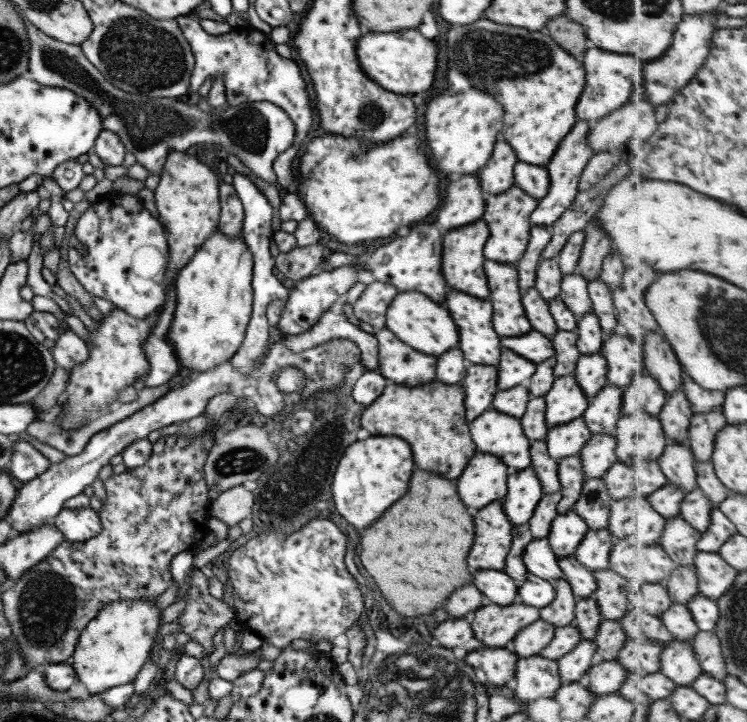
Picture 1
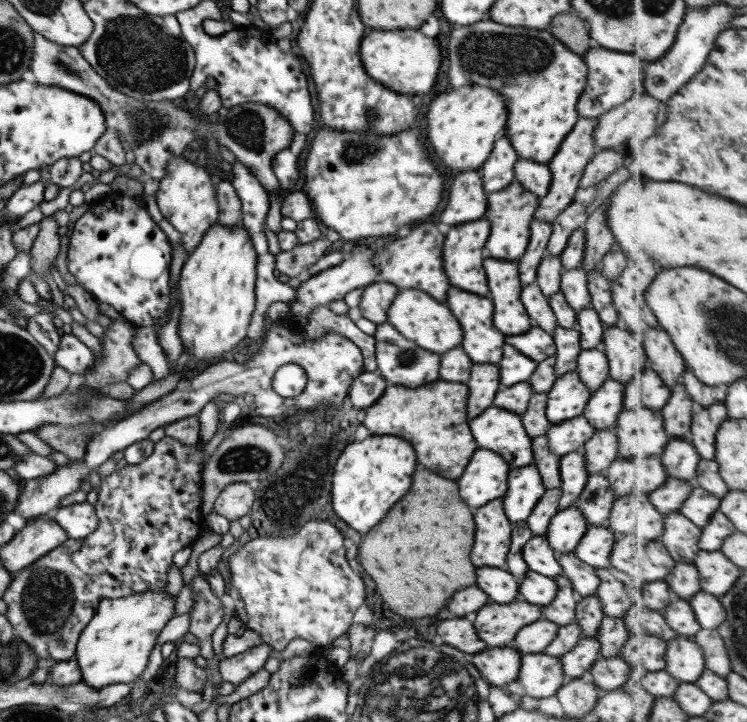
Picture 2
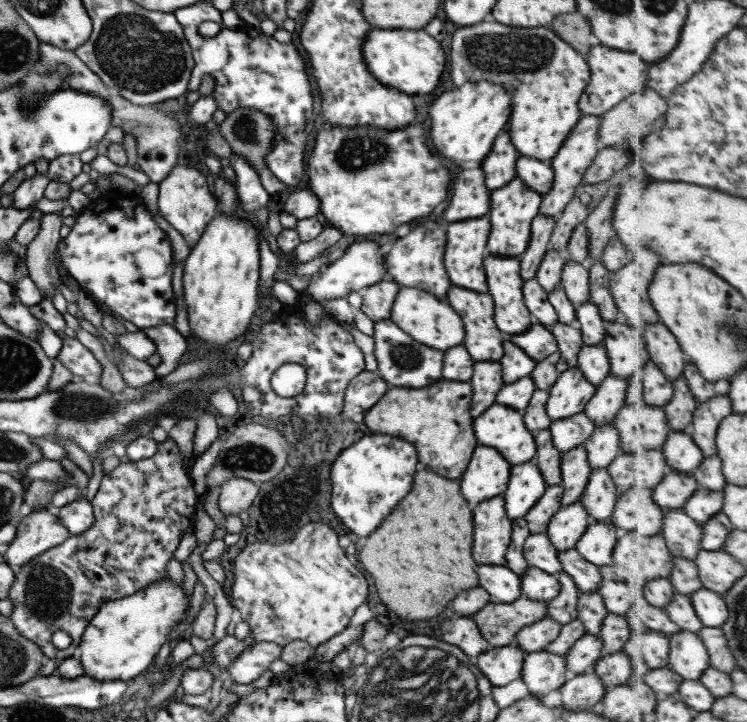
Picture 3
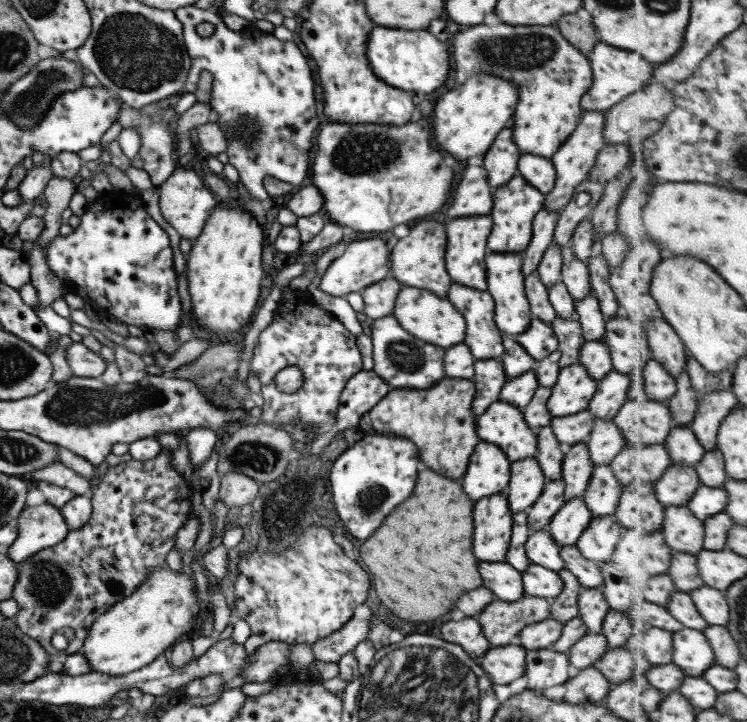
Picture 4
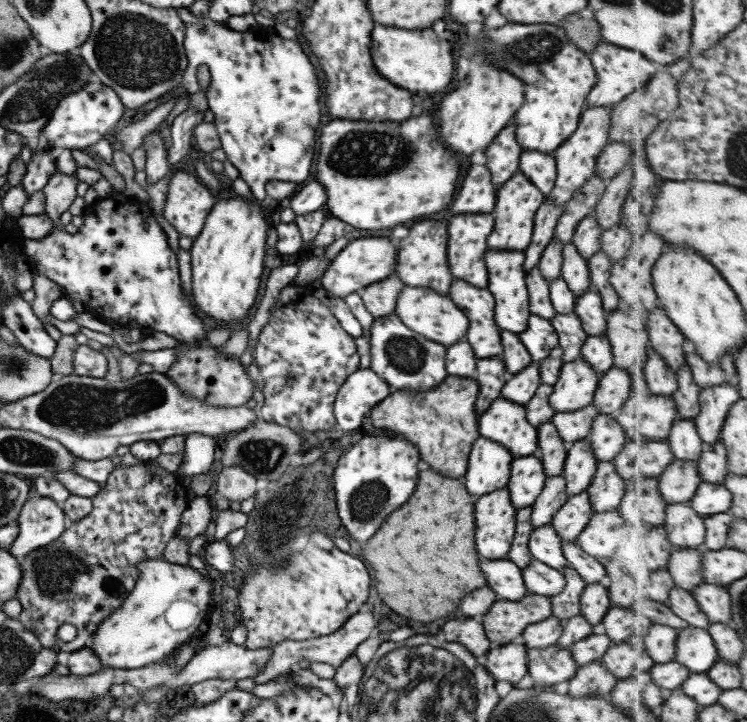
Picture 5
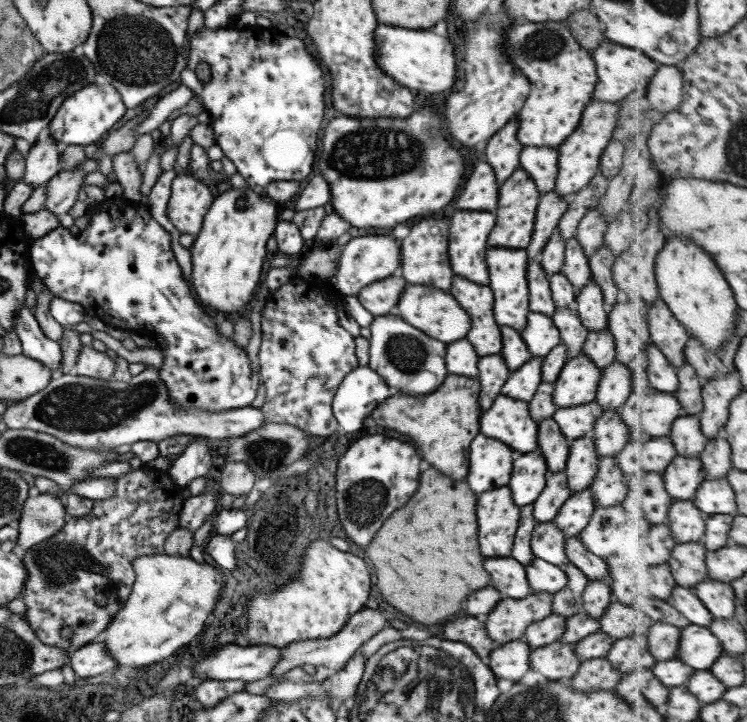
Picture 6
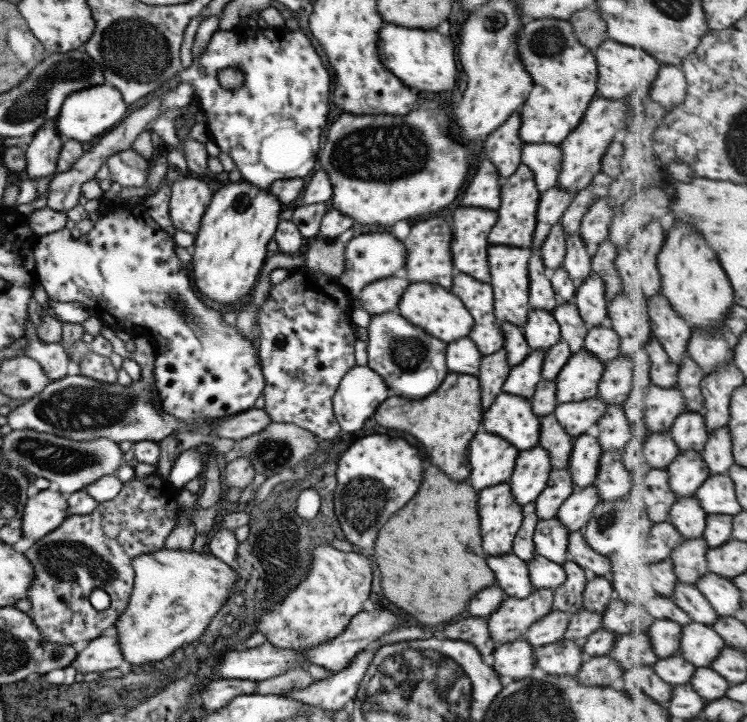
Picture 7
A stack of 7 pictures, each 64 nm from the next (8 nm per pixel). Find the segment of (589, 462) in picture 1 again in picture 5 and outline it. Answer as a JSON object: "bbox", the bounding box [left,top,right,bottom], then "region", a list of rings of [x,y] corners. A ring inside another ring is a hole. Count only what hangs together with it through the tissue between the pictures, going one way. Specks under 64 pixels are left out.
{"bbox":[589,414,627,461],"region":[[[598,414],[589,431],[594,457],[599,461],[611,461],[627,442],[622,426],[611,414]]]}

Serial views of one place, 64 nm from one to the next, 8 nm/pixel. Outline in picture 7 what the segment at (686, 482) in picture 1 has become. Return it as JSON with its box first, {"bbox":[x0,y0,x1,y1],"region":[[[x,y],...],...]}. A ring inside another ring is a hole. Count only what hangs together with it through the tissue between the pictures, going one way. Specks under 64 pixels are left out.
{"bbox":[670,410,710,452],"region":[[[686,410],[673,423],[670,430],[681,450],[696,450],[703,452],[710,432],[702,411]]]}

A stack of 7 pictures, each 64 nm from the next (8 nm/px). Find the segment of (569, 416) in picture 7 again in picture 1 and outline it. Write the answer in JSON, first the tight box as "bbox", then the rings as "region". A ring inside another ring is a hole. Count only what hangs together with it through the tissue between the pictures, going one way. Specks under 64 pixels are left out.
{"bbox":[544,417,591,460],"region":[[[581,417],[565,424],[549,427],[544,438],[548,455],[558,460],[579,454],[591,435]]]}

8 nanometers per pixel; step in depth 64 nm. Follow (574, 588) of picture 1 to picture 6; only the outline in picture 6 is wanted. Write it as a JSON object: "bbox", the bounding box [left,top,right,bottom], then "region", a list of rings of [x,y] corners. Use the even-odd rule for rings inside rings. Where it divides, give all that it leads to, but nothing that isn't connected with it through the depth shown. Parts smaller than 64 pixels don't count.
{"bbox":[564,537,613,580],"region":[[[577,537],[564,539],[564,549],[569,562],[575,565],[587,580],[608,580],[613,575],[612,561],[591,554]]]}

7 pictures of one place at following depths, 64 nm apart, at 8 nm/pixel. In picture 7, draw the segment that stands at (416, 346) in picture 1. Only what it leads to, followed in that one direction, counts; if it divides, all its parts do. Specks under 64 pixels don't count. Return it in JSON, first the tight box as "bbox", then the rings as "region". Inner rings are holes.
{"bbox":[397,284,473,343],"region":[[[409,284],[400,296],[397,312],[412,325],[421,328],[425,334],[448,343],[453,341],[453,338],[467,337],[469,328],[473,326],[473,319],[463,306],[461,300],[457,300],[457,296],[443,288],[437,288],[437,284]]]}

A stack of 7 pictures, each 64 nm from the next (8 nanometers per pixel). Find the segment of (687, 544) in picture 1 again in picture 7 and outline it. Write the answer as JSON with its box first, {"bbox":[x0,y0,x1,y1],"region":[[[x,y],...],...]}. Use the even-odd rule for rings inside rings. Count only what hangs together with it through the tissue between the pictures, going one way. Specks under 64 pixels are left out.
{"bbox":[670,497,708,539],"region":[[[681,497],[672,506],[670,521],[685,539],[701,539],[708,527],[708,512],[696,497]]]}

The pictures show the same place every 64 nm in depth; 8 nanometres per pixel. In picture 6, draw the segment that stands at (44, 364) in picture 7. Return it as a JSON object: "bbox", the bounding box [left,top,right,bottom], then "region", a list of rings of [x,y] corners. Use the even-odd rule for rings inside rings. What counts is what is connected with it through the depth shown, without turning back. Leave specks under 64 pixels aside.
{"bbox":[13,304,61,376],"region":[[[22,304],[13,315],[14,332],[20,340],[22,355],[38,360],[50,370],[51,376],[60,374],[61,349],[57,341],[42,335],[32,311]]]}

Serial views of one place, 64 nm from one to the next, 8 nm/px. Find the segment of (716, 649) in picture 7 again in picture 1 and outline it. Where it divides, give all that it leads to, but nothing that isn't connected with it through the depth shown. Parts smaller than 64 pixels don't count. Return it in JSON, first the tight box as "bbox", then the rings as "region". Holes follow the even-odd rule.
{"bbox":[661,639,704,686],"region":[[[673,639],[662,652],[661,672],[677,686],[689,686],[704,673],[700,657],[694,651],[693,641]]]}

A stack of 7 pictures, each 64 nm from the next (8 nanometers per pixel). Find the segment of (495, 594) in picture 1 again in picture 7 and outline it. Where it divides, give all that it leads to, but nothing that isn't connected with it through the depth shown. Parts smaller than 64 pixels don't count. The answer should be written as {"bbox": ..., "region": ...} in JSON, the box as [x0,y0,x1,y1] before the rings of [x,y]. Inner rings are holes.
{"bbox":[487,553,532,599],"region":[[[513,553],[487,556],[487,566],[493,570],[499,588],[507,596],[523,599],[532,591],[526,562]]]}

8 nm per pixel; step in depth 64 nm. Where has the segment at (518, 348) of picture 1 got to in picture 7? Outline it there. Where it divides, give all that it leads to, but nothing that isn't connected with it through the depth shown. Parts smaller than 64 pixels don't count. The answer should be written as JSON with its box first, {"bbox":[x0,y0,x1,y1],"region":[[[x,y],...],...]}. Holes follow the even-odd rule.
{"bbox":[521,309,561,352],"region":[[[530,309],[521,329],[523,338],[531,350],[545,352],[561,340],[560,330],[553,315],[543,309]]]}

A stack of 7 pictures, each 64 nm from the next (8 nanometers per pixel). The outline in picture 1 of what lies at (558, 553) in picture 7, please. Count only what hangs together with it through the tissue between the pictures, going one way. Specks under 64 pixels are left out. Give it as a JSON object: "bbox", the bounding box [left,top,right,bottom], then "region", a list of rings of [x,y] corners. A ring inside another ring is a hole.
{"bbox":[522,538,563,582],"region":[[[546,538],[531,539],[523,548],[522,561],[529,573],[543,580],[553,582],[563,576],[557,556],[549,548]]]}

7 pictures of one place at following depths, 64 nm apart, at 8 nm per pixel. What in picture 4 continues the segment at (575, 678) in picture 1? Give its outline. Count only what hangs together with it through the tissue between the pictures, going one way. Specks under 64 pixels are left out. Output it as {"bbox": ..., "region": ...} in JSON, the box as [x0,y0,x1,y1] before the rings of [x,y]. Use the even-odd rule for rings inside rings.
{"bbox":[566,632,606,672],"region":[[[600,632],[583,635],[575,644],[569,647],[566,653],[572,672],[577,672],[587,668],[589,665],[593,665],[606,649],[606,638]]]}

